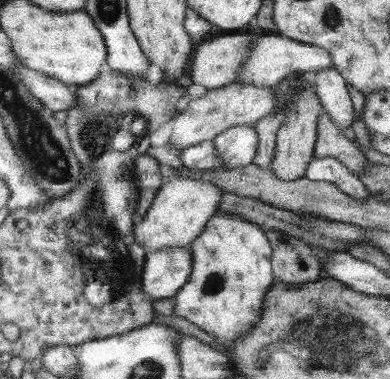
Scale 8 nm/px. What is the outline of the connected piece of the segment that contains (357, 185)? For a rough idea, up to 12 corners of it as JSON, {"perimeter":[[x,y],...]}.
{"perimeter":[[336,157],[316,158],[306,178],[334,183],[354,199],[374,197]]}

